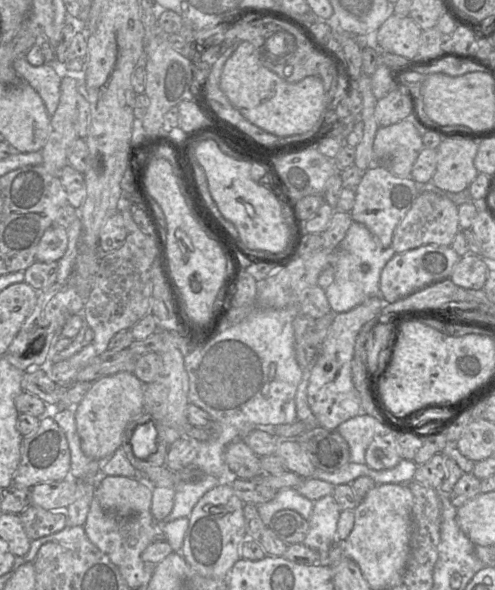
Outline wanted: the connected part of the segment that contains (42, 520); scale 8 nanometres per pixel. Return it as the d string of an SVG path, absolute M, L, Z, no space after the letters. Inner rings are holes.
M33 504L19 513L19 516L31 541L59 532L67 526L65 512L52 512Z

